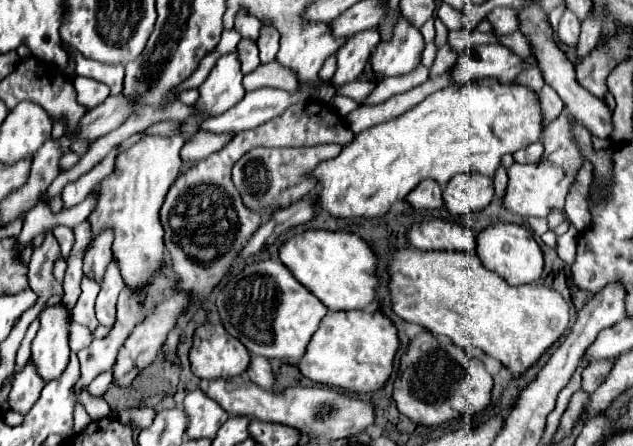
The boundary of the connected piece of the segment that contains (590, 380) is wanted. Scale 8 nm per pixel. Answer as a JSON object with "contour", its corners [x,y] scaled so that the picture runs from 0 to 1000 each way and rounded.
{"contour":[[[946,807],[946,812],[934,812],[924,830],[921,830],[921,852],[918,852],[918,874],[927,883],[937,883],[946,861],[956,852],[959,834],[965,830],[968,807]]]}

